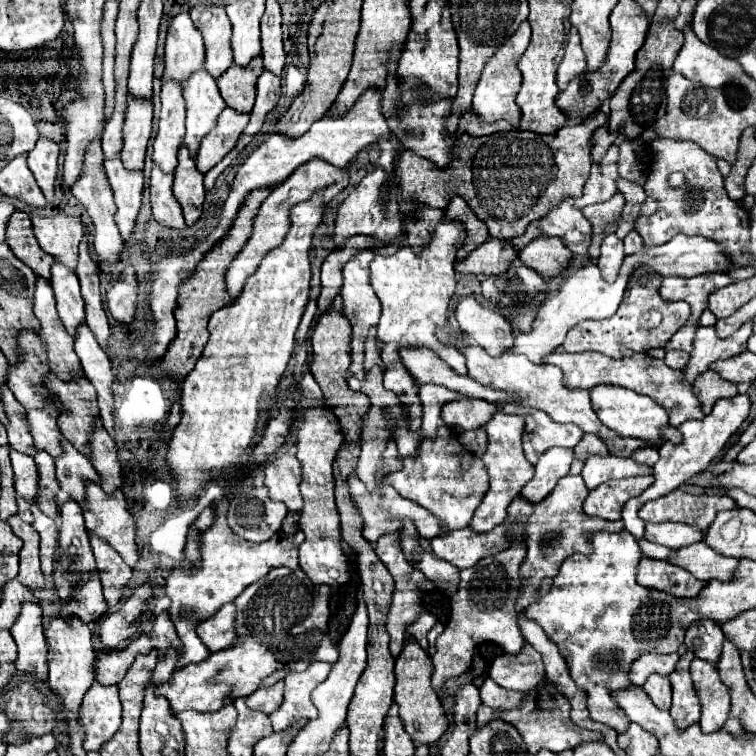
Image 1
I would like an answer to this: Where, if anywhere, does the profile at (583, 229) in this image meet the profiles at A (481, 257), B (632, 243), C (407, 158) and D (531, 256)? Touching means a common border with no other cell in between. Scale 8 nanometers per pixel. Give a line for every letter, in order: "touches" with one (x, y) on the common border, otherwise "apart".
A: touches (539, 227)
B: apart
C: touches (553, 208)
D: touches (555, 236)

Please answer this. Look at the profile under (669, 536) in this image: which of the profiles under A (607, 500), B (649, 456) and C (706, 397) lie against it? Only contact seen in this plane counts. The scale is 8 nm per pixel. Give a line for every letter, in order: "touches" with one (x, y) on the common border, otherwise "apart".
A: apart
B: apart
C: apart

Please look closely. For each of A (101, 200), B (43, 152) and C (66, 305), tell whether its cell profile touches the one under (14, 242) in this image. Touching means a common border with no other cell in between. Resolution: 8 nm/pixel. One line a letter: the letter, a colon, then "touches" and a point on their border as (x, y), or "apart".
A: apart
B: apart
C: touches (50, 271)

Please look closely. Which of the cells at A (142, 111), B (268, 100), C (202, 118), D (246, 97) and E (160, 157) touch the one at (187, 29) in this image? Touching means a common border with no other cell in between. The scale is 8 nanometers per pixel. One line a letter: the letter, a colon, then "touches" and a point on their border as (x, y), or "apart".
A: apart
B: apart
C: touches (191, 73)
D: apart
E: touches (173, 81)

